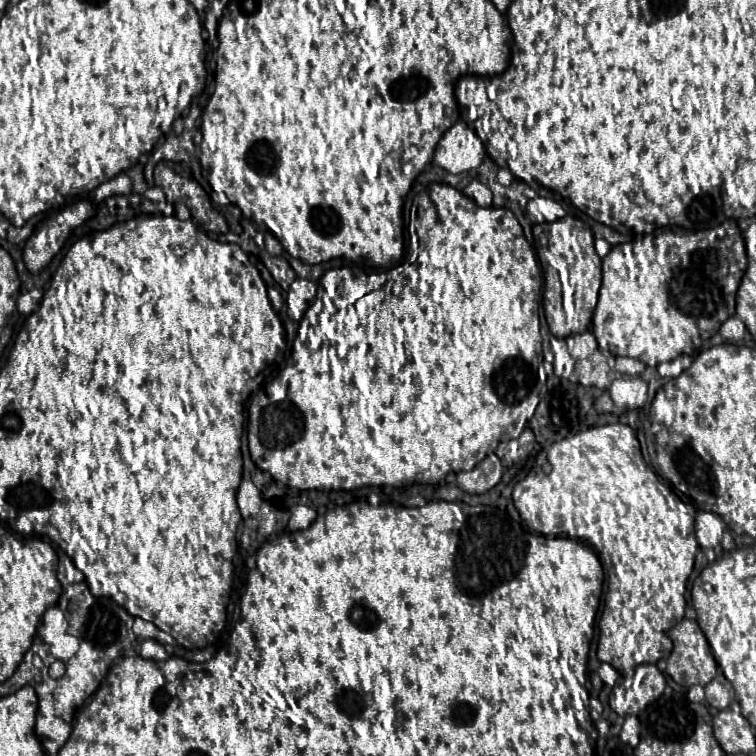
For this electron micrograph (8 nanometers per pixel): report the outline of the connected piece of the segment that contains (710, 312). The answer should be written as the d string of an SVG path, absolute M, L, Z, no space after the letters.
M735 220L701 232L665 228L633 242L633 252L639 256L635 262L611 262L609 254L607 266L603 258L603 286L593 316L599 350L659 366L701 348L717 334L721 322L735 314L737 288L747 270L741 234Z

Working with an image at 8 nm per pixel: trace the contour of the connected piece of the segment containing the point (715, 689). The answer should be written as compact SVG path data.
M713 680L705 686L705 696L707 696L707 704L711 704L715 710L725 710L733 702L731 688L727 686L727 682L719 682L719 680Z

